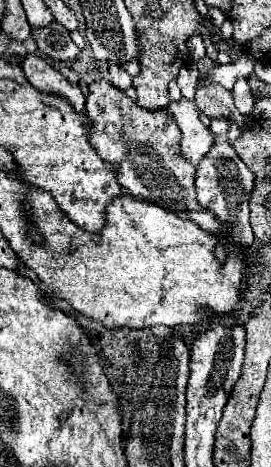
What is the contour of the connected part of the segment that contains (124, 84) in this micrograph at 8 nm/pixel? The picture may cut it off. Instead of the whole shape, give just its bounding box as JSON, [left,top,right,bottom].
[109,64,131,92]

